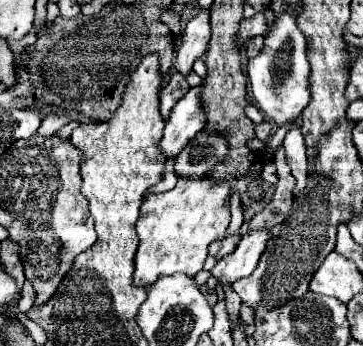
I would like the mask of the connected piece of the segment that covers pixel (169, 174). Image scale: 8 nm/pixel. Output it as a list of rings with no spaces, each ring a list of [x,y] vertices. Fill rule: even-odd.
[[[170,157],[168,161],[166,161],[166,167],[164,167],[164,179],[158,183],[158,185],[154,185],[150,191],[152,193],[160,193],[160,191],[168,191],[168,189],[172,189],[174,185],[176,185],[176,171],[174,171],[174,161],[176,161],[176,157]]]

